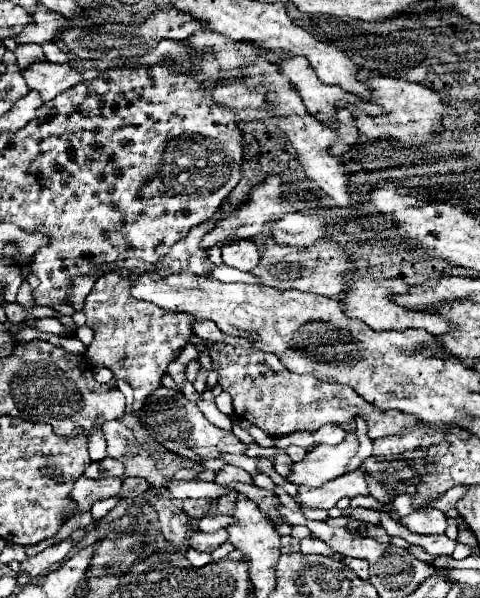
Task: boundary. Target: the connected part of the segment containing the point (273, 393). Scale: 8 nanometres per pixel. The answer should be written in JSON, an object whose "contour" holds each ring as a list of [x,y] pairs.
{"contour":[[[216,343],[216,353],[212,353],[212,363],[214,369],[218,369],[218,383],[222,385],[222,389],[226,393],[232,395],[232,403],[234,403],[234,413],[246,421],[250,421],[252,425],[260,427],[264,433],[268,433],[270,437],[282,437],[282,435],[290,435],[296,431],[308,431],[314,433],[318,431],[322,425],[326,423],[352,423],[356,415],[364,417],[364,421],[368,423],[368,437],[370,439],[378,439],[378,437],[386,437],[386,435],[394,435],[400,433],[404,427],[410,427],[416,423],[414,415],[402,413],[402,411],[382,411],[366,401],[362,401],[354,389],[346,387],[346,385],[338,385],[338,383],[328,383],[328,381],[320,381],[314,379],[312,375],[296,375],[296,373],[286,373],[286,379],[278,379],[278,381],[286,381],[288,385],[278,385],[274,383],[274,355],[272,353],[264,353],[258,349],[242,349],[242,347],[230,347],[224,343]]]}

